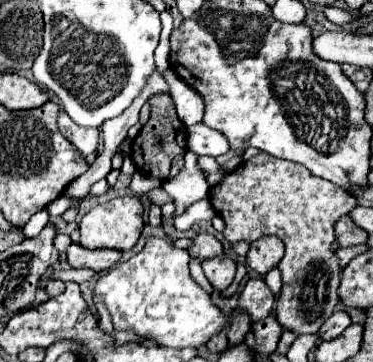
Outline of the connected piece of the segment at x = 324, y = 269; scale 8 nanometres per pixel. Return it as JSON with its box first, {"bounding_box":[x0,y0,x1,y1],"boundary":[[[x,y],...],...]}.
{"bounding_box":[209,153,357,335],"boundary":[[[259,153],[213,185],[209,189],[209,201],[225,221],[223,237],[229,243],[251,243],[263,235],[275,235],[285,243],[285,255],[279,263],[283,289],[275,301],[275,317],[283,329],[297,335],[315,333],[339,303],[337,287],[341,267],[331,249],[335,243],[333,223],[357,207],[355,197],[317,179],[299,163]]]}

